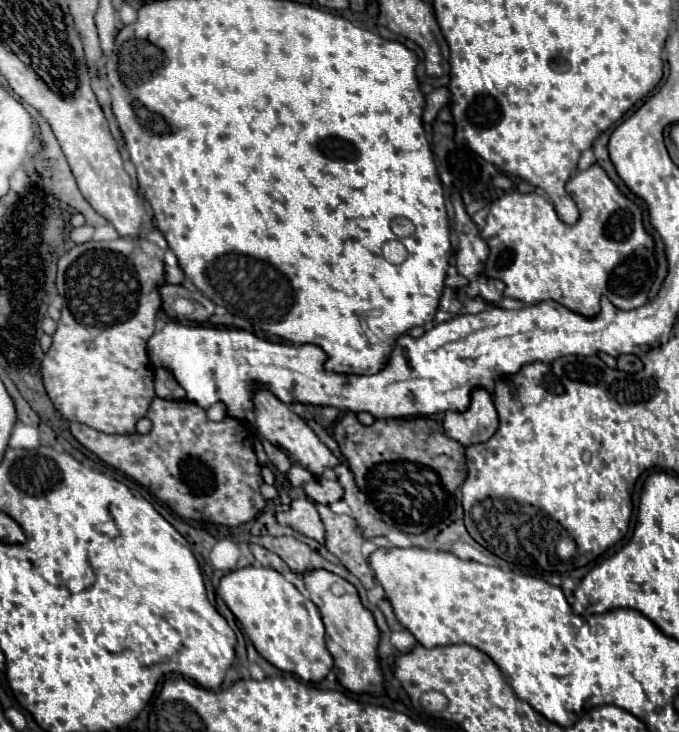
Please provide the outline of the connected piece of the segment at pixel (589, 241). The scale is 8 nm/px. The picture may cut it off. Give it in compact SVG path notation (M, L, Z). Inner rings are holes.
M593 164L587 170L571 176L567 182L567 192L575 198L581 212L581 218L573 226L563 224L553 204L535 192L507 192L503 198L491 204L487 224L481 232L481 238L489 246L489 260L485 266L487 276L503 280L505 294L525 304L555 300L583 316L597 314L601 296L607 296L621 310L635 310L647 304L649 276L653 286L657 274L657 258L655 240L643 226L641 208L635 202L631 202L625 194L621 194L621 190L613 184L613 180L599 164Z

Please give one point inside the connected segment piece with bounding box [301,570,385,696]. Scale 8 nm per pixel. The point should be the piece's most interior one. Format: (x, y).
(352, 637)

